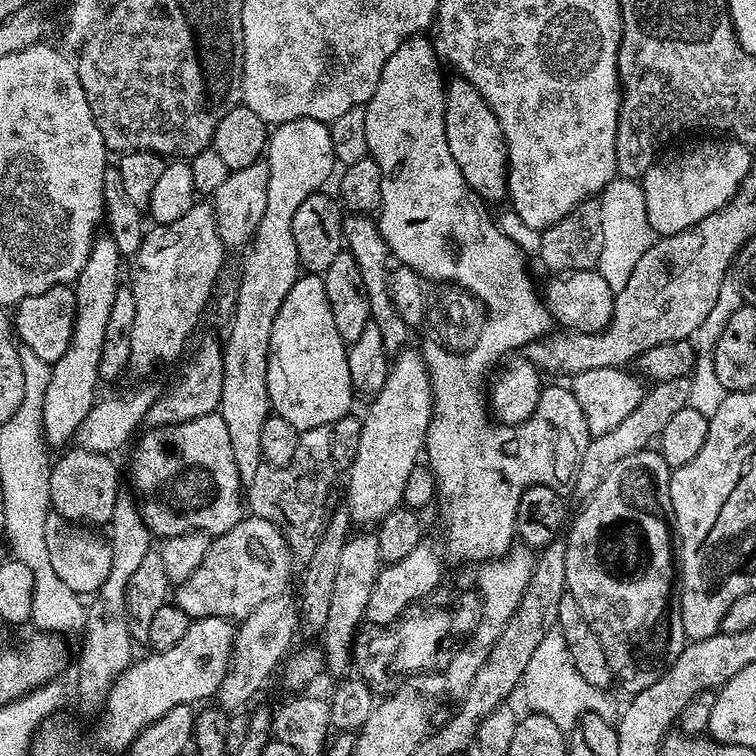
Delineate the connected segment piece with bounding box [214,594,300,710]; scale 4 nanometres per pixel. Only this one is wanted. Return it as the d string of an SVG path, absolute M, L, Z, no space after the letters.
M291 595L275 596L270 602L262 602L250 615L239 621L232 637L232 658L228 661L228 673L222 678L222 686L216 691L214 700L219 707L225 710L236 710L247 700L252 700L260 692L260 687L272 676L272 671L281 667L282 661L289 655L293 647L292 639L297 639L300 627L300 610L295 599Z

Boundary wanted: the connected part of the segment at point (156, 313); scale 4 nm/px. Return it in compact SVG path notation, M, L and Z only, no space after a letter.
M197 202L182 218L169 224L152 224L144 233L142 246L136 251L132 268L130 287L134 294L134 330L130 334L130 360L128 367L134 373L144 376L151 370L152 364L166 364L185 355L184 347L212 296L212 287L216 284L216 275L224 264L226 249L220 241L216 215L211 203Z

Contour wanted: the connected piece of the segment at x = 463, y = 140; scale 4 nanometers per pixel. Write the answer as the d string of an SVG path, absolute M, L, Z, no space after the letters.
M455 79L447 81L444 98L446 146L450 146L450 154L454 154L458 170L462 170L462 178L477 197L480 195L484 200L503 201L508 194L509 167L502 126L476 87L466 79Z

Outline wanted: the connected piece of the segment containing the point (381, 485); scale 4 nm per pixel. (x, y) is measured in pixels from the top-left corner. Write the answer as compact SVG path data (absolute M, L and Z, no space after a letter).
M415 347L403 348L391 357L386 374L386 386L378 390L378 394L367 405L368 413L363 413L360 425L362 438L358 438L358 454L354 454L354 462L346 469L348 476L347 510L351 523L356 526L376 526L382 519L403 503L406 481L411 470L419 463L428 423L432 420L432 383L428 377L428 367L424 361L423 351Z

